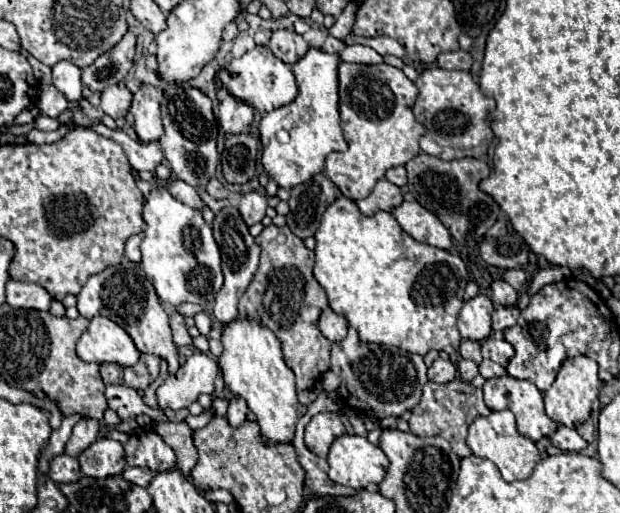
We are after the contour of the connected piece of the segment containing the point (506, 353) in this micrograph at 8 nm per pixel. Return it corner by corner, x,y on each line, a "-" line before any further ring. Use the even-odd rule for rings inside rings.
493,335
487,337
485,341
481,341
481,347
483,347
483,357
487,357
487,359
503,365
503,367
507,367
509,359
515,353
511,343
507,343
505,339
495,339

